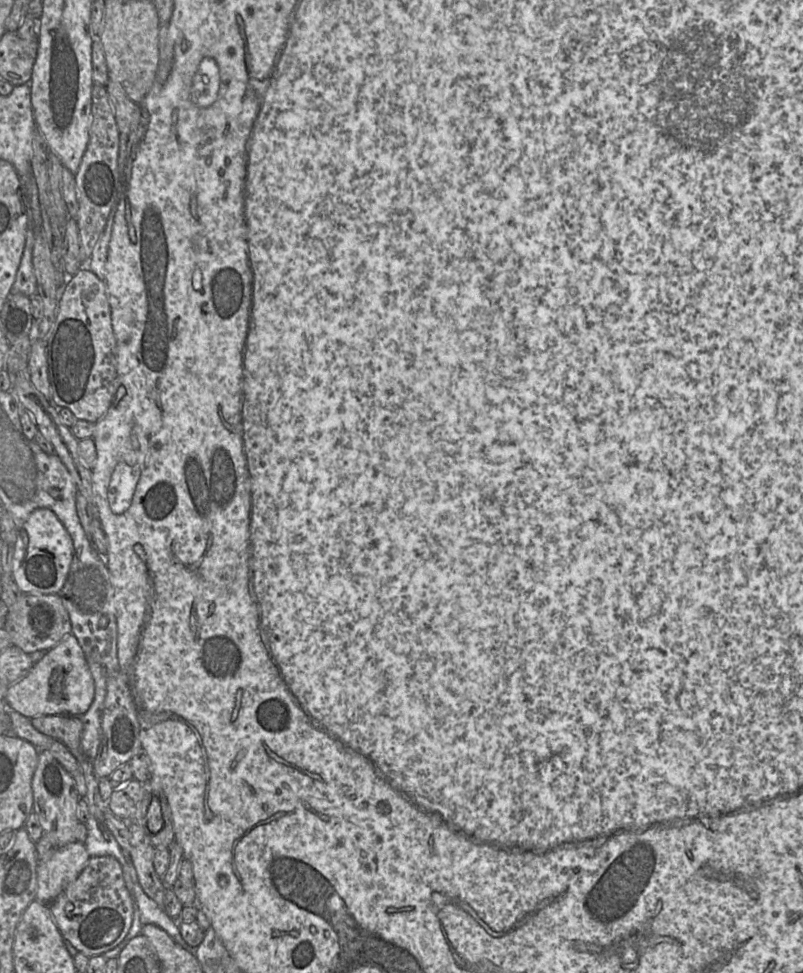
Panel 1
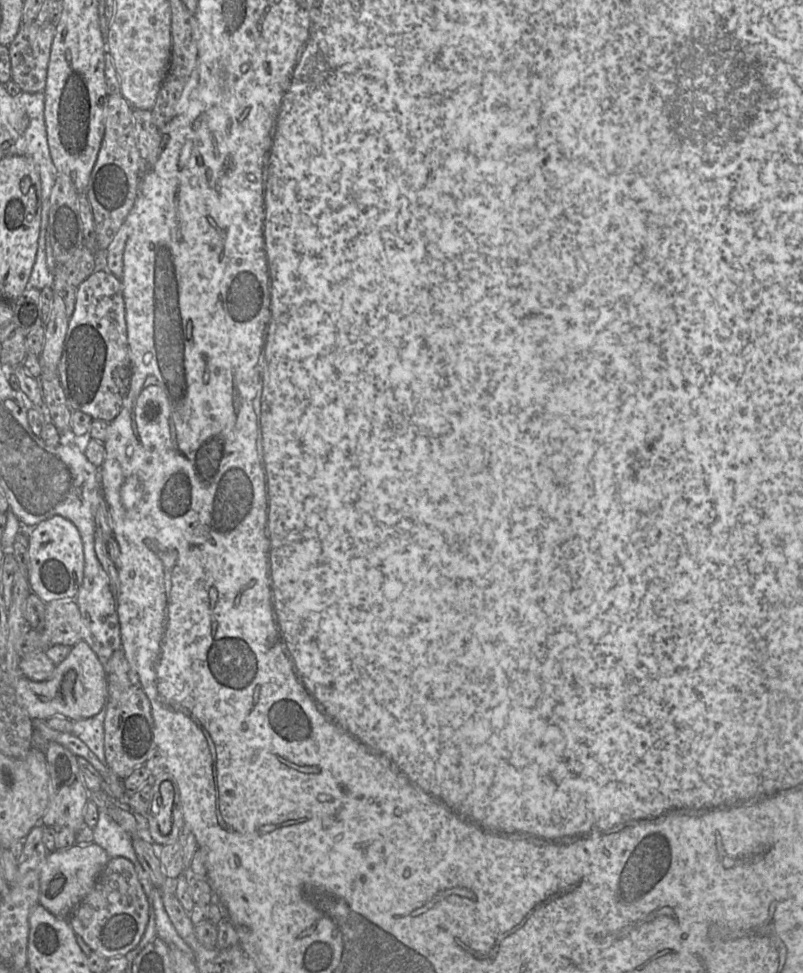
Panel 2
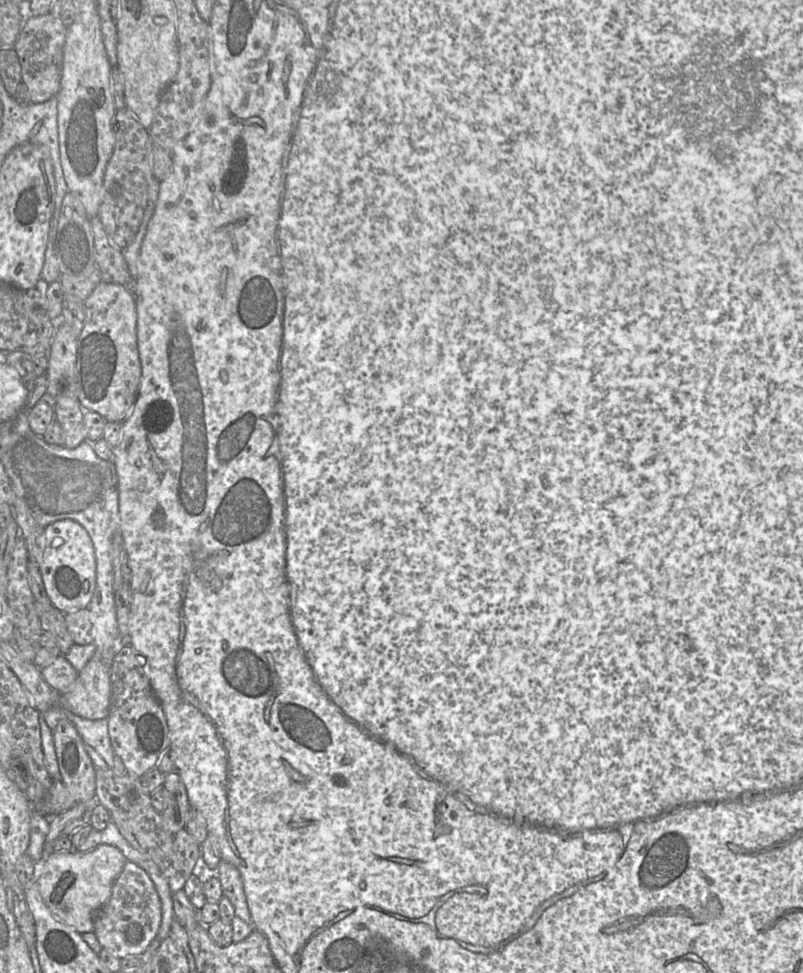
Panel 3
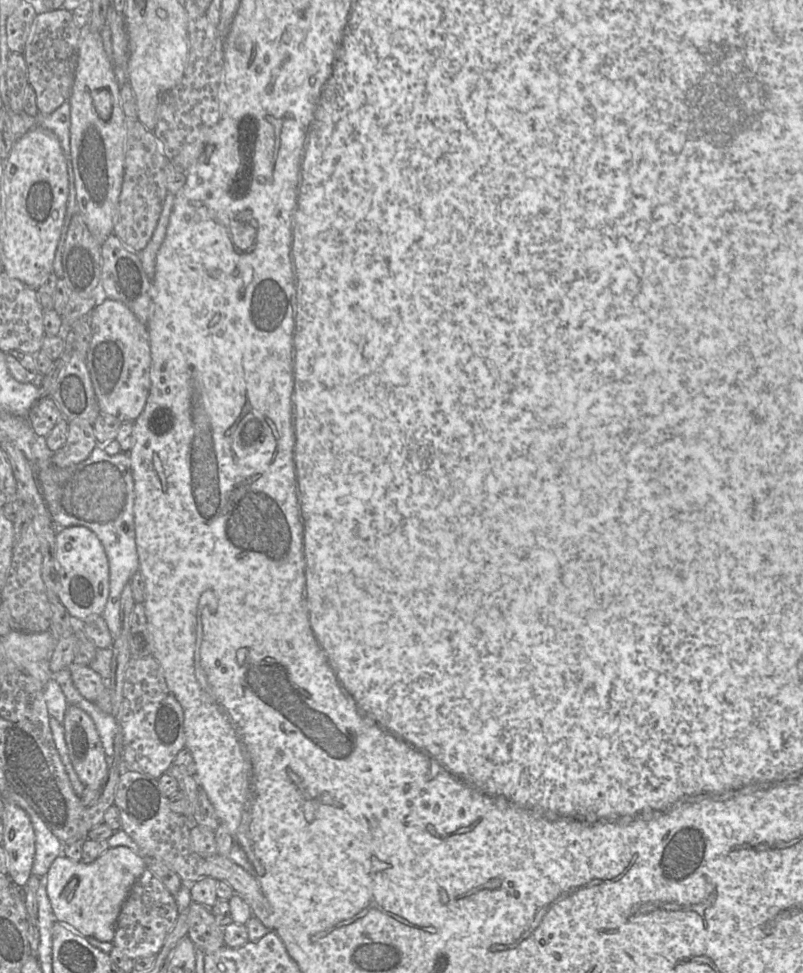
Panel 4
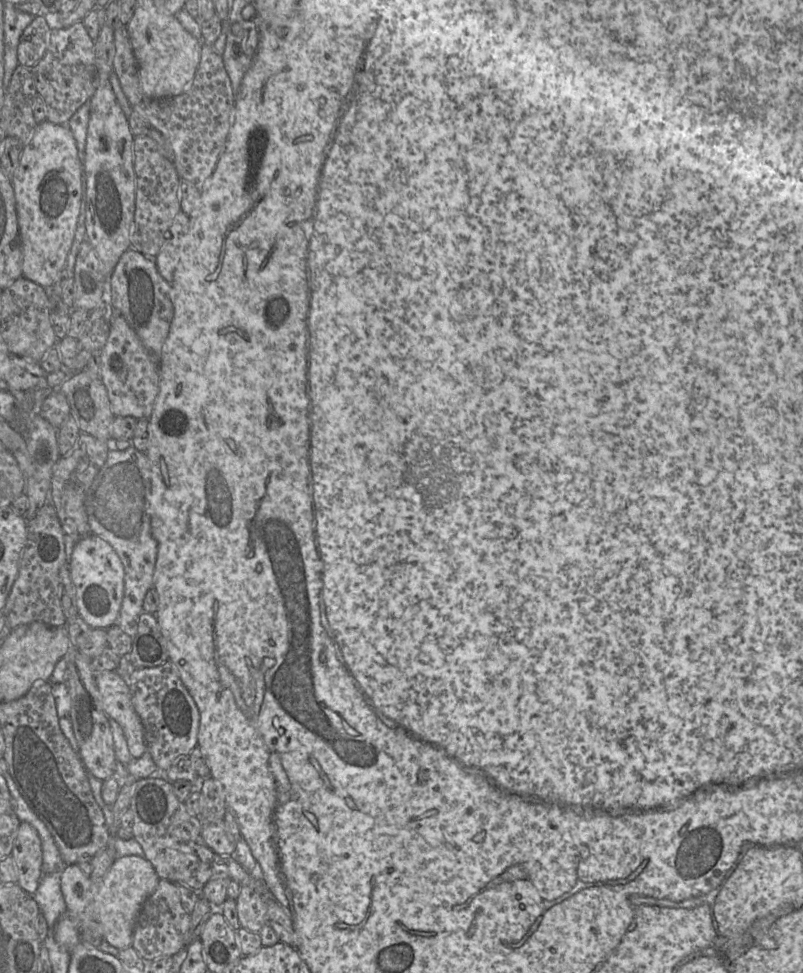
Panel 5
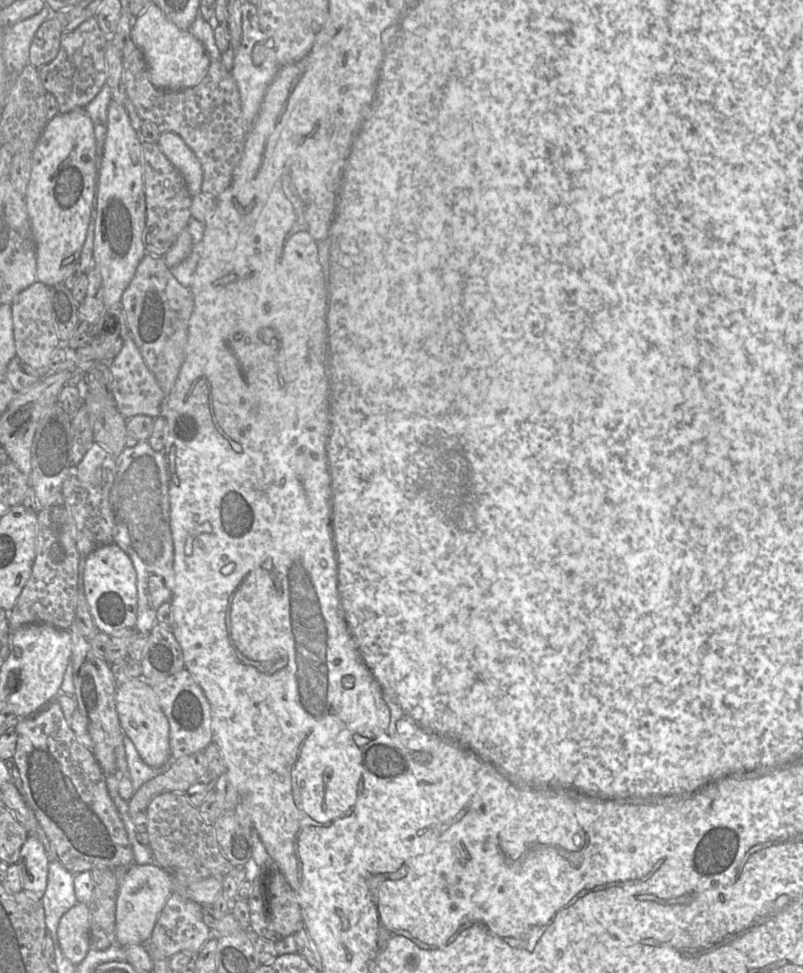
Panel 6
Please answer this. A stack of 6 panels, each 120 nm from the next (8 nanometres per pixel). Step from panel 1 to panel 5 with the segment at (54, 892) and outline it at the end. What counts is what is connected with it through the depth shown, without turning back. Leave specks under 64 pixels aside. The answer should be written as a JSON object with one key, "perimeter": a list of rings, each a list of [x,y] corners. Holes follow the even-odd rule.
{"perimeter":[[[130,855],[115,859],[100,883],[93,883],[76,865],[65,865],[61,873],[61,891],[67,913],[78,918],[92,918],[102,928],[103,939],[119,950],[132,946],[133,931],[140,910],[155,891],[160,877],[144,857]]]}

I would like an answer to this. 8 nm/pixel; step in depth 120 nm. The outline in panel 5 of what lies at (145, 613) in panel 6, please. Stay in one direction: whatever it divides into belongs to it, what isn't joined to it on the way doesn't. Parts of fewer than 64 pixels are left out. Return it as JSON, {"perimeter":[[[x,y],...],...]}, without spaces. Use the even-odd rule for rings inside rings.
{"perimeter":[[[130,446],[124,451],[109,450],[104,465],[83,494],[83,508],[91,533],[107,541],[124,566],[124,597],[115,625],[133,636],[139,615],[144,611],[146,593],[153,588],[158,555],[151,533],[151,469],[144,452]]]}

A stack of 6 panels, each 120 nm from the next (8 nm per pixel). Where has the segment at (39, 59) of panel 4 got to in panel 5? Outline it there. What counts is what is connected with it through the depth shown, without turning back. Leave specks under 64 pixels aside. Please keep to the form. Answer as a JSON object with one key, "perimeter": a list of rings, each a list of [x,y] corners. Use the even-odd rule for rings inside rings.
{"perimeter":[[[83,20],[52,30],[44,57],[31,68],[37,92],[46,103],[48,121],[66,124],[94,94],[97,72],[94,45],[95,39],[89,34]]]}

